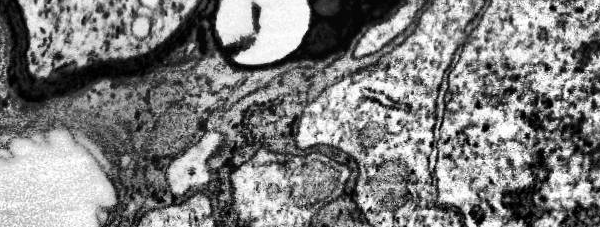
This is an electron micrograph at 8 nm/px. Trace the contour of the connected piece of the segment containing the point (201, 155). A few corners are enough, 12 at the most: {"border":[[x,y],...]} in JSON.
{"border":[[206,132],[176,156],[166,182],[174,196],[204,190],[208,158],[224,136]]}

